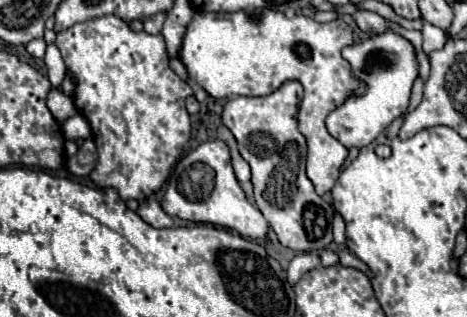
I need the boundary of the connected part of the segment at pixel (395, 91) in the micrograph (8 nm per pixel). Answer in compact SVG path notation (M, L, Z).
M393 31L365 37L365 41L345 47L343 57L351 63L355 77L367 83L367 93L361 97L349 97L341 107L331 111L327 117L327 129L347 149L361 149L373 143L397 117L407 111L411 87L419 75L419 65L415 61L413 45Z

